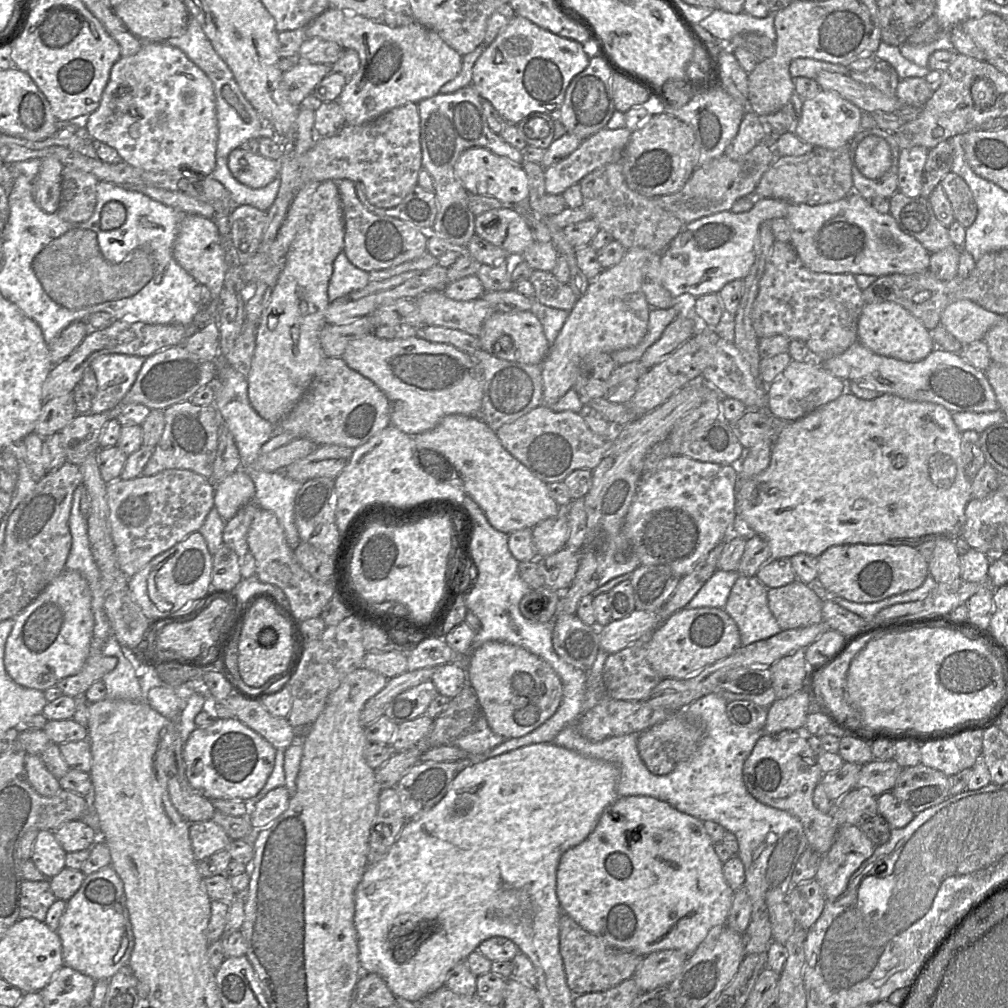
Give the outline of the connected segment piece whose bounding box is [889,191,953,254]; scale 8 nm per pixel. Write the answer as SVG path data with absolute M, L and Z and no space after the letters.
M899 191L889 201L889 213L901 230L917 239L928 252L932 254L953 245L948 228L936 218L928 198L911 198Z

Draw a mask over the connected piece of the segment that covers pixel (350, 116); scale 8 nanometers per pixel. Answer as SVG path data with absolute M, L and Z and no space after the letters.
M329 7L305 28L309 38L321 38L337 43L342 49L357 52L360 67L347 80L337 101L342 107L347 125L362 125L384 113L408 103L433 97L447 82L453 80L462 67L462 57L434 31L418 22L402 27L389 27L381 20Z

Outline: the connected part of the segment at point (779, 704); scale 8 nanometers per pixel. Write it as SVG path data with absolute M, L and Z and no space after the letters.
M802 690L785 699L777 699L768 708L764 733L777 734L785 730L796 730L804 733L808 714L808 698Z

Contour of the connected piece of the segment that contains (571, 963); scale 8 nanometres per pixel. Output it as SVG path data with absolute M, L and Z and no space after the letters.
M564 912L559 921L559 938L567 984L574 995L606 991L630 979L644 957L608 945Z

